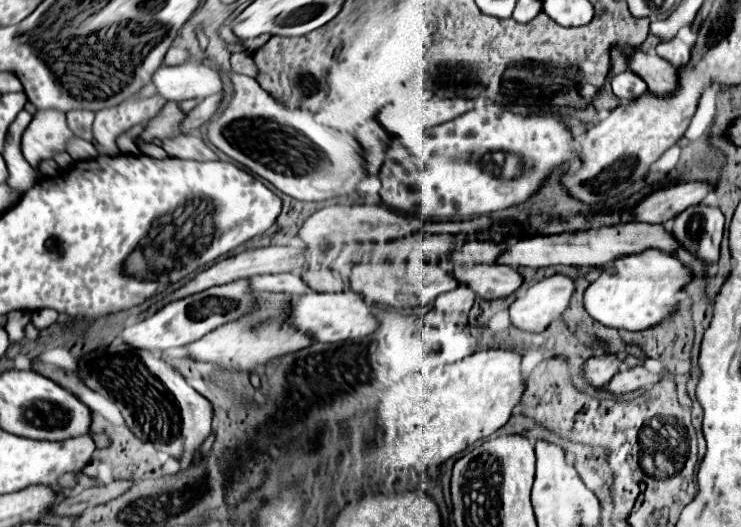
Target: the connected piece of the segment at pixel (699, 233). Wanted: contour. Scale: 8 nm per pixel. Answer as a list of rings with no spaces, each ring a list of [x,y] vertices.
[[[704,203],[684,209],[674,219],[672,235],[686,249],[692,251],[694,259],[702,265],[718,261],[720,241],[724,233],[724,215],[720,209]]]

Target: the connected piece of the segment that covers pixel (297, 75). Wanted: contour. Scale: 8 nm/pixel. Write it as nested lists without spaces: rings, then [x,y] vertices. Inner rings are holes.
[[[328,25],[304,35],[304,37],[270,37],[270,41],[260,47],[258,51],[252,53],[252,59],[258,67],[256,81],[258,85],[268,91],[276,101],[284,103],[286,107],[296,107],[296,109],[308,109],[312,113],[320,111],[324,101],[328,99],[328,85],[326,85],[326,65],[324,57],[330,59],[332,51],[330,49],[332,41],[328,37]],[[314,47],[316,47],[316,63],[314,63]],[[324,71],[324,73],[320,73]]]

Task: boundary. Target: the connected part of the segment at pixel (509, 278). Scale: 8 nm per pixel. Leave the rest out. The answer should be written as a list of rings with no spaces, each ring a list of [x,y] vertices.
[[[508,265],[492,267],[460,267],[454,271],[456,279],[468,285],[482,299],[502,299],[522,287],[524,277]]]

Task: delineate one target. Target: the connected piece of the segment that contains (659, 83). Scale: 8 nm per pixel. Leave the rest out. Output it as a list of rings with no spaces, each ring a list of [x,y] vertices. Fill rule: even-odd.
[[[638,51],[630,59],[630,67],[646,81],[648,89],[654,91],[654,95],[672,95],[672,91],[676,91],[678,87],[678,69],[672,67],[668,61],[660,59],[658,55],[646,55]]]

